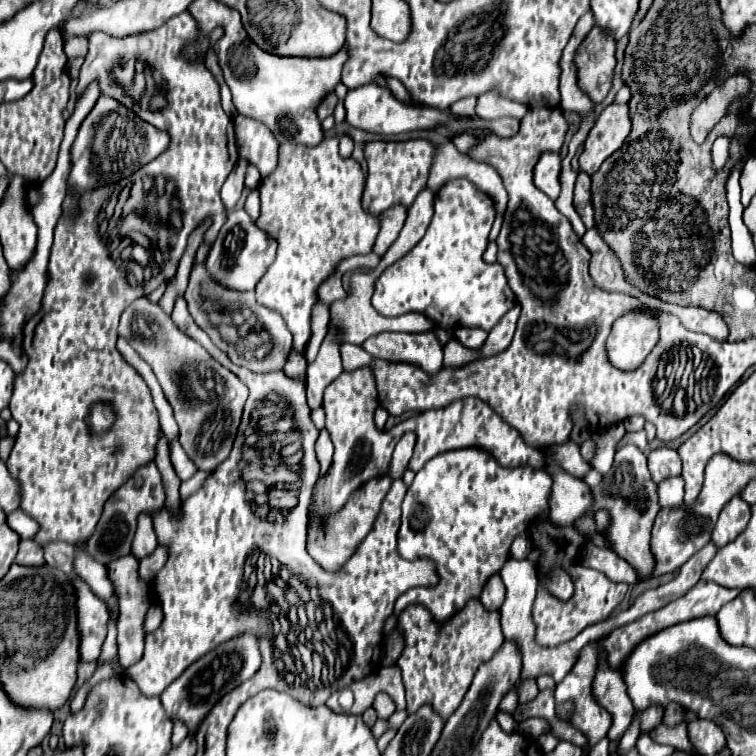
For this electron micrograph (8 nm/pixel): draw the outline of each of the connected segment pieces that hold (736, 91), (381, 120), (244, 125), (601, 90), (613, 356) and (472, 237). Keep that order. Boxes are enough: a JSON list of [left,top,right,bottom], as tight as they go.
[[691,76,751,144],[345,84,449,134],[235,116,279,178],[575,28,615,102],[607,310,659,370],[373,178,515,332]]

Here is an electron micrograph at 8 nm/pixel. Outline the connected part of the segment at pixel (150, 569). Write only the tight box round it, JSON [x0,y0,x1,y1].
[138,546,167,582]

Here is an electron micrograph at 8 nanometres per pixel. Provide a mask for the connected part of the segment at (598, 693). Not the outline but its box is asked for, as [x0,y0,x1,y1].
[593,660,635,742]

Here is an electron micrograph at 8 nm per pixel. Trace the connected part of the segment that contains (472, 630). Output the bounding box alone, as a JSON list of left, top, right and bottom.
[396,598,505,720]

